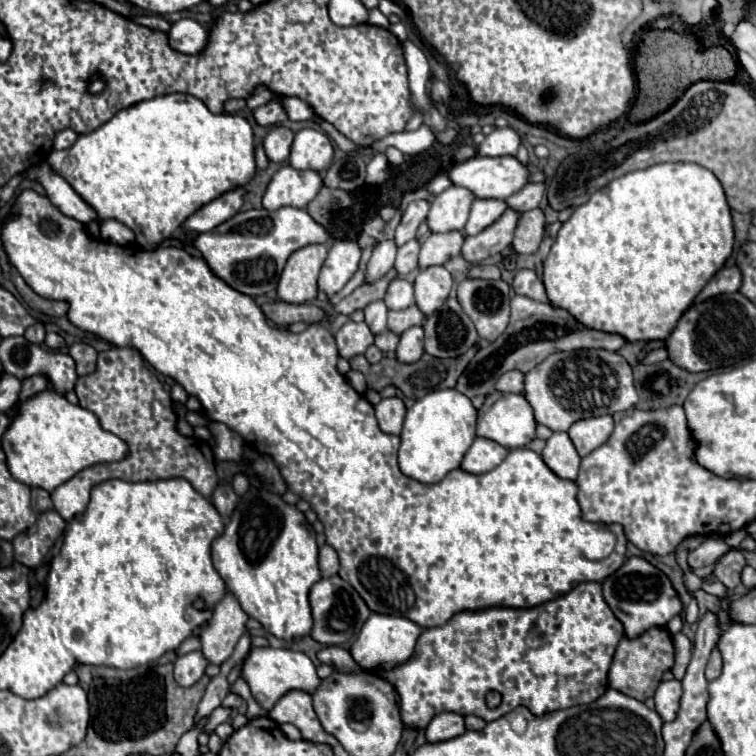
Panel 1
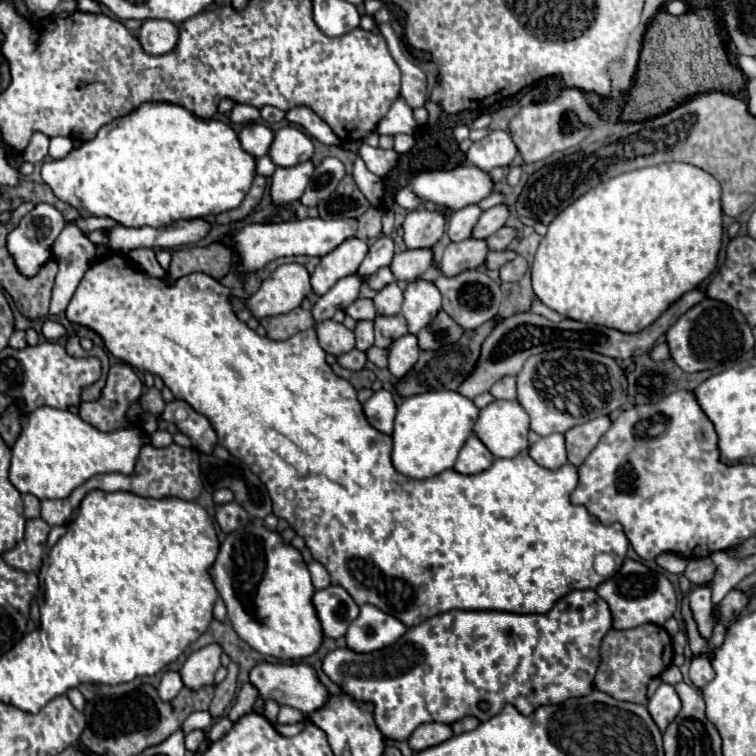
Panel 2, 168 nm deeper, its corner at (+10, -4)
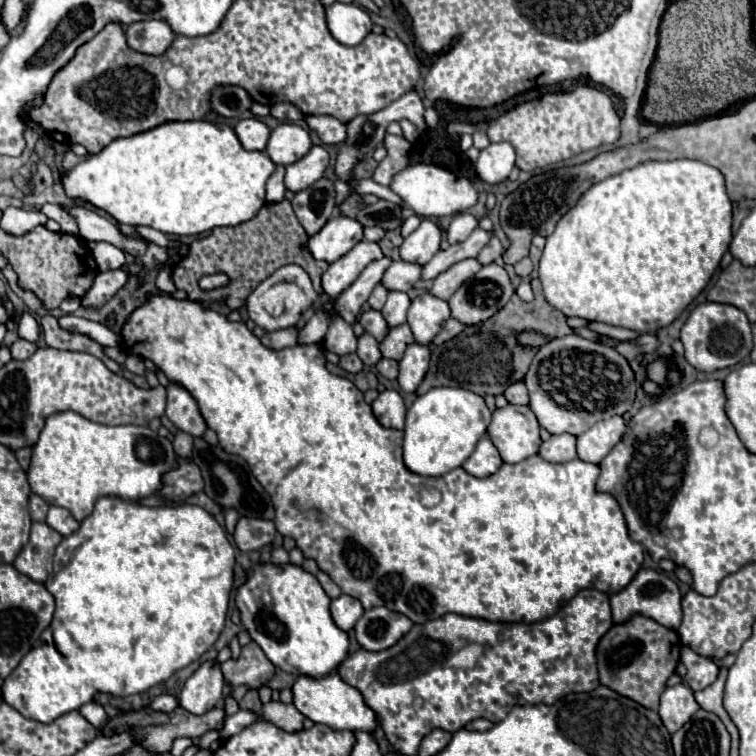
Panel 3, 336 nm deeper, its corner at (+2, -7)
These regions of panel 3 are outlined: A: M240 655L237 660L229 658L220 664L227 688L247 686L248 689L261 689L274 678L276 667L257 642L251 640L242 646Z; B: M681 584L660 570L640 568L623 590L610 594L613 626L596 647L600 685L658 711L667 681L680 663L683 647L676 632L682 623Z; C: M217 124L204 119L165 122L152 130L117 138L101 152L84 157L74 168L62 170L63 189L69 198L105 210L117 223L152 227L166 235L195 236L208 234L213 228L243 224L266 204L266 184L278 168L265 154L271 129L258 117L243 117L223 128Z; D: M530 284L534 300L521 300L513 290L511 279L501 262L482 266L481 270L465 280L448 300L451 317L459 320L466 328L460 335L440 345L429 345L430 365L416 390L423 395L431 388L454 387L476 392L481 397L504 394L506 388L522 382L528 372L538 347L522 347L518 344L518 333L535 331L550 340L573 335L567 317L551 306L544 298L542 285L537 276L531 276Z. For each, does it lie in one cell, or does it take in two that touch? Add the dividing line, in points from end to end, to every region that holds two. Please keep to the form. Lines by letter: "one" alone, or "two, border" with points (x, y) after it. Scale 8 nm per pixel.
A: one
B: two, border (613, 623), (620, 623), (634, 613), (640, 613), (675, 631)
C: two, border (232, 125), (232, 130), (238, 141), (246, 149), (264, 151)
D: two, border (514, 292), (508, 302), (493, 315), (478, 323), (466, 326)

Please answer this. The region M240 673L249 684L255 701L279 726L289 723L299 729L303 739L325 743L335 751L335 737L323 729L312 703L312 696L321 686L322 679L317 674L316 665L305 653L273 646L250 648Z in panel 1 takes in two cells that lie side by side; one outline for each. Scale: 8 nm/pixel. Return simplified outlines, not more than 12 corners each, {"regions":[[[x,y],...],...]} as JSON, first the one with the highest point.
{"regions":[[[250,648],[240,676],[268,715],[322,682],[305,653]],[[298,690],[281,697],[269,714],[303,739],[330,745],[312,696]]]}

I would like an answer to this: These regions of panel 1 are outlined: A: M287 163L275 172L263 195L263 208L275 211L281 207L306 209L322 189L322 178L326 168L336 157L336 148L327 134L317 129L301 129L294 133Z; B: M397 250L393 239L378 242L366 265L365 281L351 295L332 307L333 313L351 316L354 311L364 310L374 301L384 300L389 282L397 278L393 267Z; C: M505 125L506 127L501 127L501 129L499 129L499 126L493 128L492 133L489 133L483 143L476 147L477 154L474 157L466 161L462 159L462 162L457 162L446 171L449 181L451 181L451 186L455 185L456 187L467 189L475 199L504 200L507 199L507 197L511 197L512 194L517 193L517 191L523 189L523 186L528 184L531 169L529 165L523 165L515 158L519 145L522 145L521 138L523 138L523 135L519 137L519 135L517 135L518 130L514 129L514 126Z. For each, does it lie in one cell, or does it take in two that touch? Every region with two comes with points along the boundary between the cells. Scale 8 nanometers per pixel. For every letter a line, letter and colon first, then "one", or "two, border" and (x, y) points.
A: two, border (286, 163), (299, 169), (310, 167), (322, 173)
B: two, border (393, 268), (373, 283), (363, 282)
C: two, border (477, 154), (496, 156), (514, 156)

